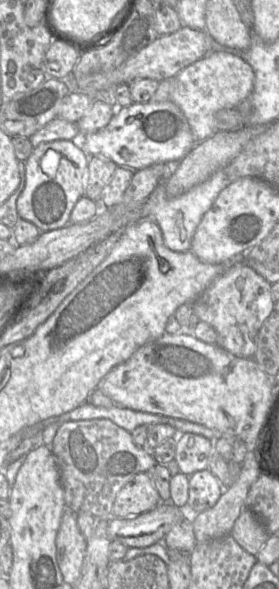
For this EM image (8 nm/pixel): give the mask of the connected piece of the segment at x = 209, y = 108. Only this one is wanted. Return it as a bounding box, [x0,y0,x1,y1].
[170,51,254,143]

